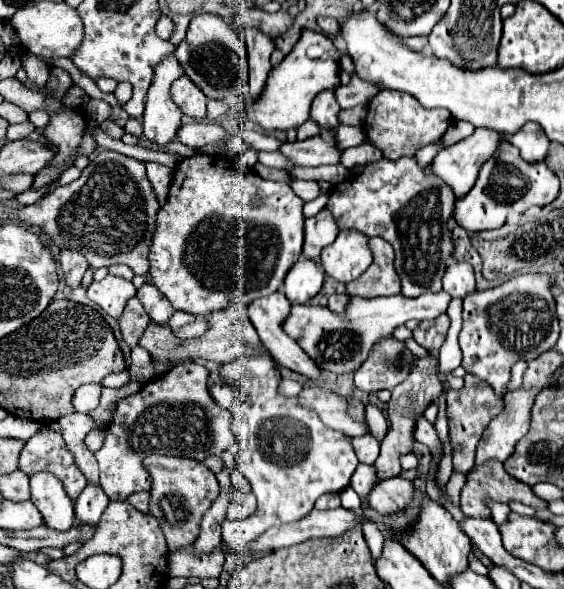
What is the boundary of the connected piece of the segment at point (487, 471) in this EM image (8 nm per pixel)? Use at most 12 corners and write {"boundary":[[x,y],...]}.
{"boundary":[[501,462],[467,474],[465,516],[489,518],[487,498],[547,510],[531,486],[511,478]]}

